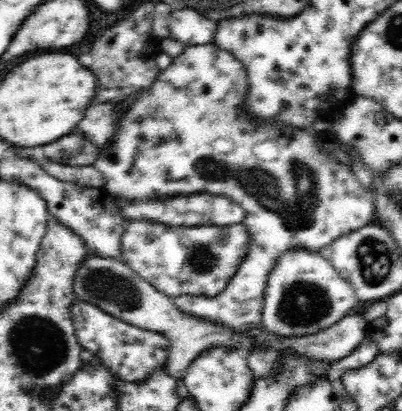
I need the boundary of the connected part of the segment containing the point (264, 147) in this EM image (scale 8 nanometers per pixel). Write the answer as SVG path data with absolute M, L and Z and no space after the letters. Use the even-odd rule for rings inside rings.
M214 43L200 46L186 46L184 52L173 59L173 63L167 69L161 70L157 79L147 89L133 92L125 99L125 105L114 121L115 129L113 135L110 137L110 140L107 140L102 145L98 160L94 163L94 167L105 177L105 189L109 194L114 196L134 200L157 195L163 197L209 192L228 197L243 208L245 217L242 224L246 227L246 231L249 231L251 242L249 242L247 253L242 257L242 262L237 266L238 270L235 271L233 277L227 282L227 285L213 297L202 295L173 298L175 305L179 309L199 319L217 322L217 324L229 326L231 330L237 331L262 327L262 321L260 319L262 307L264 306L262 304L264 287L266 286L269 271L274 267L275 260L279 257L279 254L282 254L285 250L295 248L307 248L307 250L322 250L327 252L331 243L339 239L339 237L343 237L343 235L347 235L352 231L357 231L360 227L369 225L374 221L374 207L370 202L367 189L363 187L363 184L357 179L356 174L348 165L344 165L341 160L337 160L331 154L325 153L325 150L321 150L318 133L307 128L295 128L293 124L281 123L279 120L273 120L273 118L259 120L255 114L251 114L247 110L247 106L245 106L248 93L247 77L248 75L243 62L240 62L232 53L217 47Z

